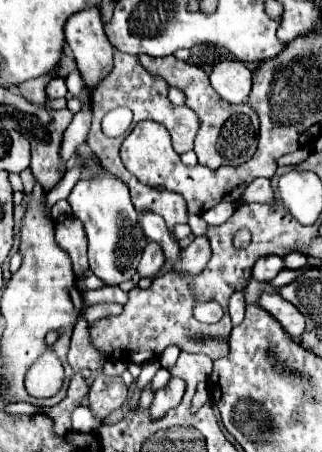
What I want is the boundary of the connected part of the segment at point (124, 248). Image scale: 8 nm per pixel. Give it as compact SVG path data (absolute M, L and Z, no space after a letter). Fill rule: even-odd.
M99 169L95 175L81 179L71 195L67 197L73 215L79 217L85 225L89 239L89 267L91 271L105 281L105 285L119 285L121 281L133 279L137 273L137 265L141 261L141 253L145 249L147 237L139 225L139 213L135 211L129 187L113 173Z

